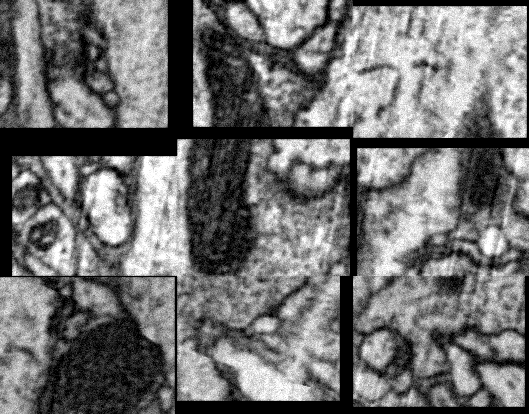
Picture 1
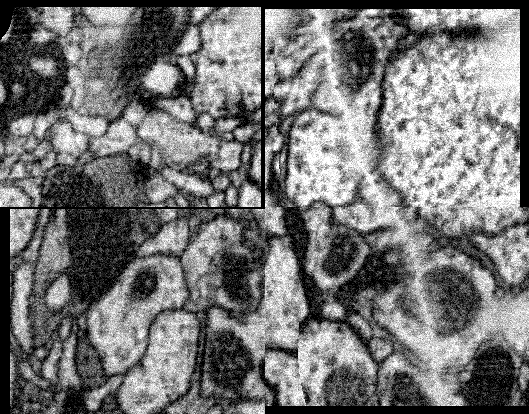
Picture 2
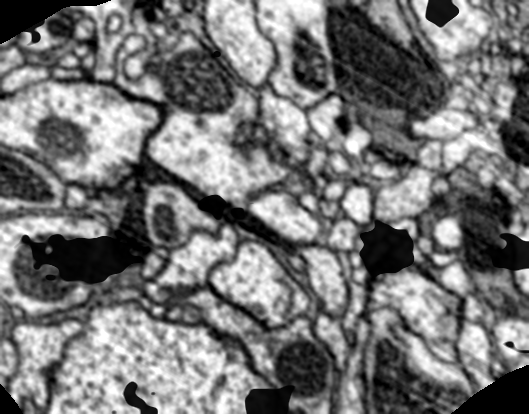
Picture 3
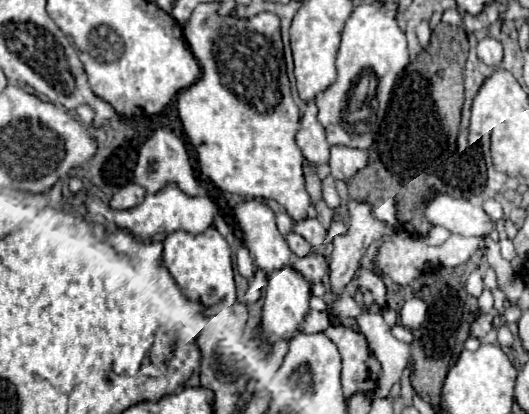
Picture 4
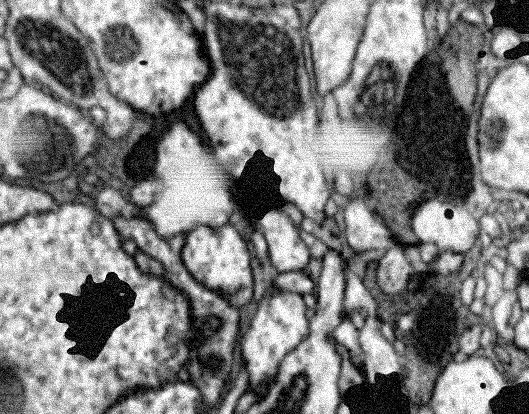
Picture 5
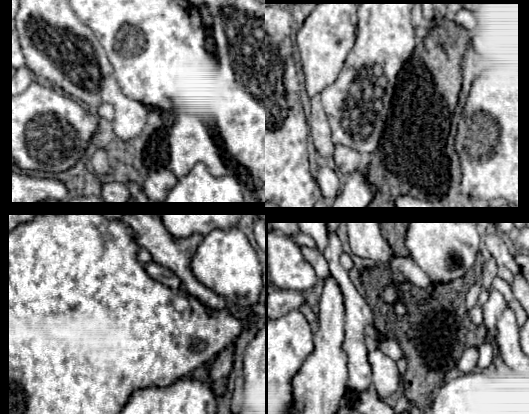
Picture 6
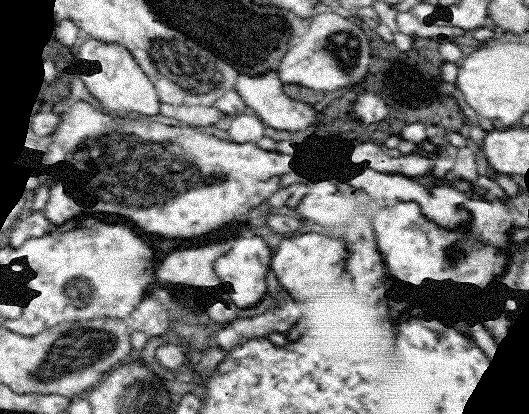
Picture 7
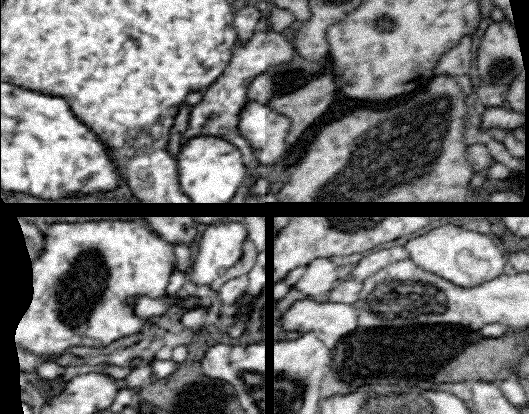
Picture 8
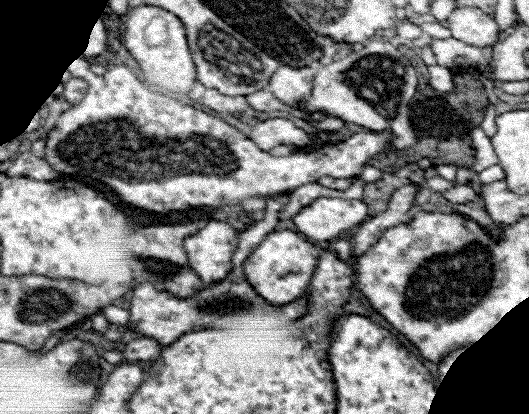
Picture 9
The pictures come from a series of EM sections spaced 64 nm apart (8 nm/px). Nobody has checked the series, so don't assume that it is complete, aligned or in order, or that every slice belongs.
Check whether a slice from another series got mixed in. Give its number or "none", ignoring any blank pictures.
1

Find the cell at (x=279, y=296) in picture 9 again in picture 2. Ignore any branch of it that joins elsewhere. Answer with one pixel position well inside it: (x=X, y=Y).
(x=319, y=167)

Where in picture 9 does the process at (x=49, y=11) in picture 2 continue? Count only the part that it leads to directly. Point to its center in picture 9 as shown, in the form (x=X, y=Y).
(x=469, y=25)

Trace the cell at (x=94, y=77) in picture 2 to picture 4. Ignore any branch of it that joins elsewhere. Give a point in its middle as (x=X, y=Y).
(x=474, y=286)

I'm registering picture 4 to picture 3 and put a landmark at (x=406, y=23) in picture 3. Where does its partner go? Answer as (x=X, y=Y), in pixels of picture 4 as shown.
(x=464, y=124)

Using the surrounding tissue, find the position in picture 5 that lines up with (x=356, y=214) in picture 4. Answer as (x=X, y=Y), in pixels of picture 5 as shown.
(x=373, y=212)

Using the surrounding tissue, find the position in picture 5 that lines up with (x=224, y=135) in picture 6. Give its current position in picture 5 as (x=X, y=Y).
(x=213, y=140)

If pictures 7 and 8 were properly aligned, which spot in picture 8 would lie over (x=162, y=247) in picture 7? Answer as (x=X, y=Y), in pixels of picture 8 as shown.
(x=337, y=106)

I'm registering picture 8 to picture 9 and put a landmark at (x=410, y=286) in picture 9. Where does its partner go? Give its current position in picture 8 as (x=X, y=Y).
(x=107, y=262)

